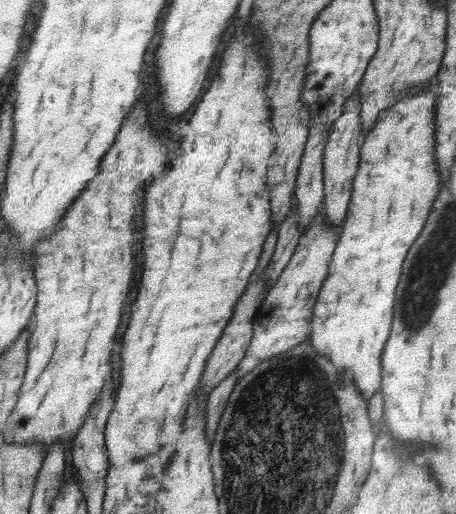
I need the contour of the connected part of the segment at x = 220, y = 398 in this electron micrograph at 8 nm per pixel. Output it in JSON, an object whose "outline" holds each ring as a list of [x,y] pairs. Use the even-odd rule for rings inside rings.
{"outline":[[[237,368],[233,370],[225,379],[223,382],[220,383],[219,386],[217,386],[211,393],[209,393],[209,397],[207,397],[207,405],[206,405],[206,433],[211,437],[211,443],[212,438],[215,435],[221,414],[223,413],[223,410],[225,409],[226,403],[228,402],[228,399],[230,398],[230,395],[232,394],[232,391],[234,390],[234,385],[236,384],[236,381],[238,381],[238,373]]]}

